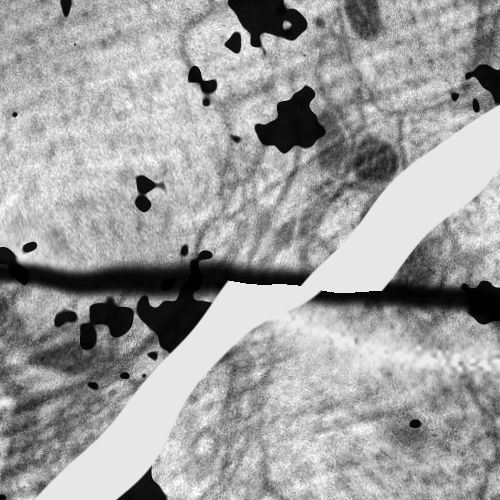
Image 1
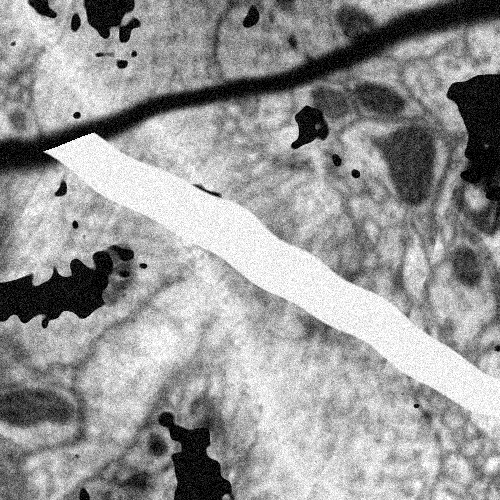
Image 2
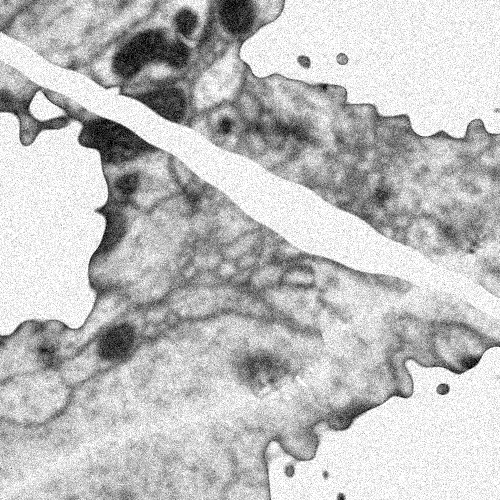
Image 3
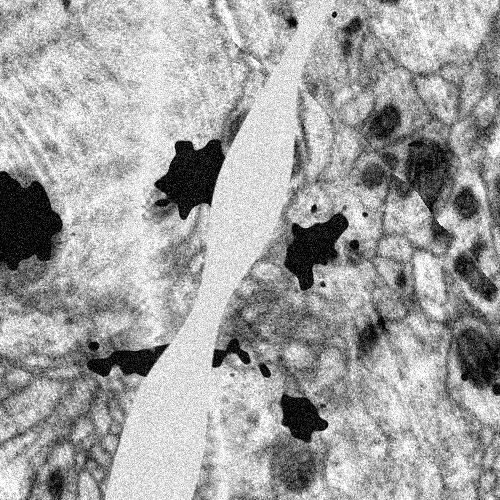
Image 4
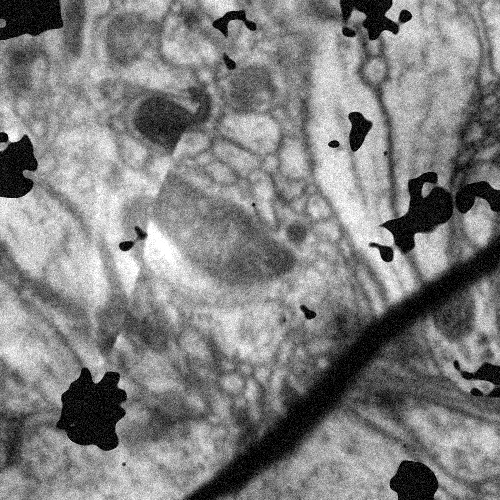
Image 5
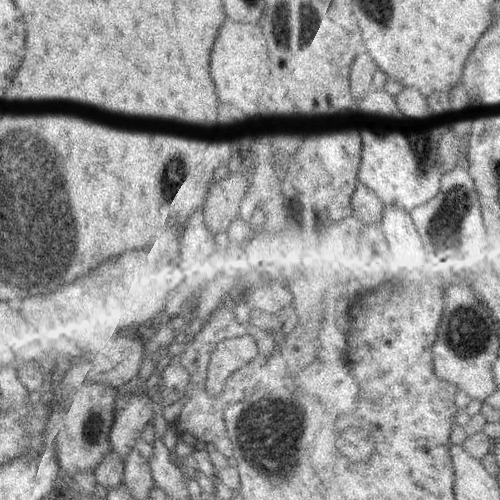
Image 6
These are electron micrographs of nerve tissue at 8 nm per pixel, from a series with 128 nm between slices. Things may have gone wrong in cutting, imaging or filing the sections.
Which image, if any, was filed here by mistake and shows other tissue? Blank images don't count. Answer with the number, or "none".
5

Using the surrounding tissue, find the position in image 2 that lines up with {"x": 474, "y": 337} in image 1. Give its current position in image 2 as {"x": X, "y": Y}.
{"x": 472, "y": 296}

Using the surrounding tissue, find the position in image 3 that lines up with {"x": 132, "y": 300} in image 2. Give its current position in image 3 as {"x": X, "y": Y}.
{"x": 309, "y": 348}

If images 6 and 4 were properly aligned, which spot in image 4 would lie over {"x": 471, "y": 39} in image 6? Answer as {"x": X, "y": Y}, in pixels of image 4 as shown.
{"x": 475, "y": 16}

